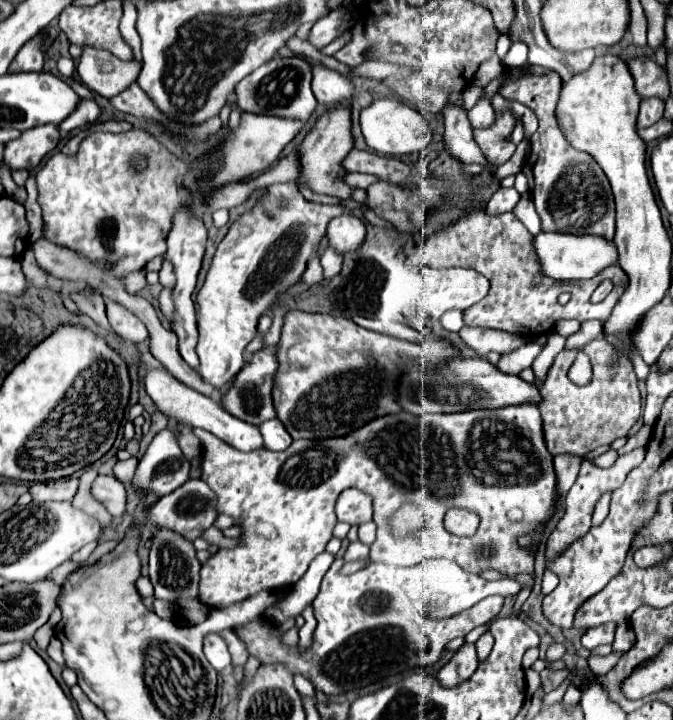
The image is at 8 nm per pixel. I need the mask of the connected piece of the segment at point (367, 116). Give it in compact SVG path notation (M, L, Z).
M376 99L370 107L360 113L360 127L366 145L378 155L408 155L424 151L432 141L432 131L426 119L410 105L396 99Z

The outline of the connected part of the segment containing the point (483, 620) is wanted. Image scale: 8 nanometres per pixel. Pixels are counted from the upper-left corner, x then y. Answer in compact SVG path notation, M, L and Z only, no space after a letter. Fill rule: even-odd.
M376 539L370 547L369 557L370 565L354 575L338 573L342 567L340 559L336 559L324 575L314 599L314 617L318 625L312 635L312 645L304 655L290 657L290 647L282 643L278 625L266 615L236 629L236 635L246 643L248 653L262 665L288 665L294 675L304 675L326 695L342 695L346 691L362 689L382 677L438 663L446 643L496 619L504 605L504 597L518 595L522 589L522 585L512 579L486 581L474 573L466 573L446 557L428 557L416 565L376 561Z

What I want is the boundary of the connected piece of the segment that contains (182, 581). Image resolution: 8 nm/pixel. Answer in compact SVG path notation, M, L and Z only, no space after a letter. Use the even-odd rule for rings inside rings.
M156 527L152 535L150 547L150 581L154 585L154 597L174 603L176 599L194 599L198 595L202 563L196 557L196 549L192 541L184 539L176 531L168 531L164 527Z

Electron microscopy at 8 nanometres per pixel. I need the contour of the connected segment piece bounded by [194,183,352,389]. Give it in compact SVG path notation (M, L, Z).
M276 183L270 185L262 197L256 201L256 205L242 213L228 229L226 237L218 245L212 265L206 273L206 281L200 287L200 291L194 297L196 303L196 317L198 317L198 357L200 367L198 373L204 381L220 389L224 383L228 383L244 365L244 347L256 337L256 325L262 313L270 309L274 299L286 291L292 283L296 283L302 273L306 271L306 263L312 257L312 253L318 249L322 237L326 235L328 223L336 215L352 213L346 205L320 205L306 201L298 187L294 183Z

